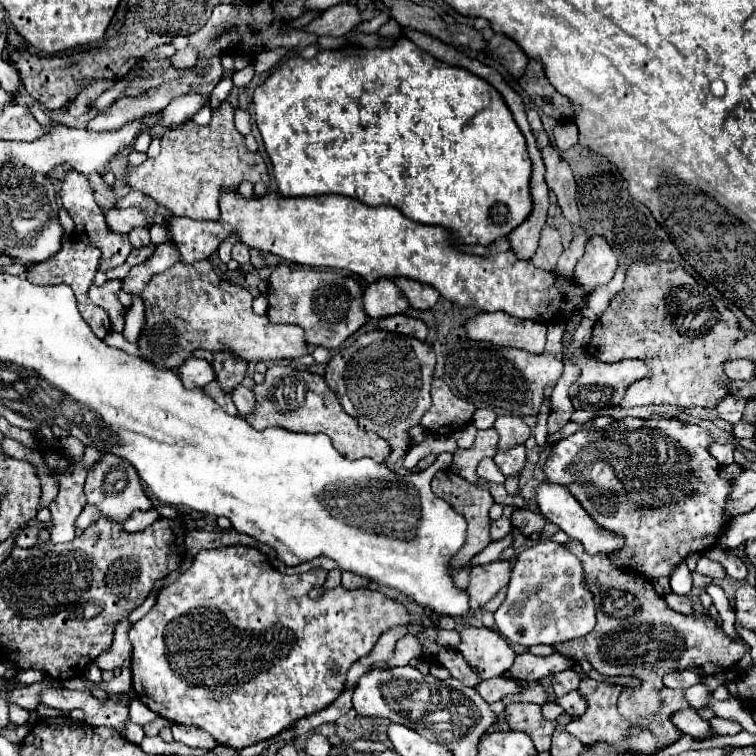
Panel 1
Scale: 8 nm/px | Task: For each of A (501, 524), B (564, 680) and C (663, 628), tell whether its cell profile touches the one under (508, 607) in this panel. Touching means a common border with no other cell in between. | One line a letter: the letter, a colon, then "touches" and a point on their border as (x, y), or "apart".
A: apart
B: apart
C: touches (595, 612)

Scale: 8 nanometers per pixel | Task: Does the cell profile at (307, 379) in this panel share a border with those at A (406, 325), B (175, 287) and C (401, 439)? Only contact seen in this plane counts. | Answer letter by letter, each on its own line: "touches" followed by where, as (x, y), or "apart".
A: apart
B: touches (280, 361)
C: touches (352, 415)

